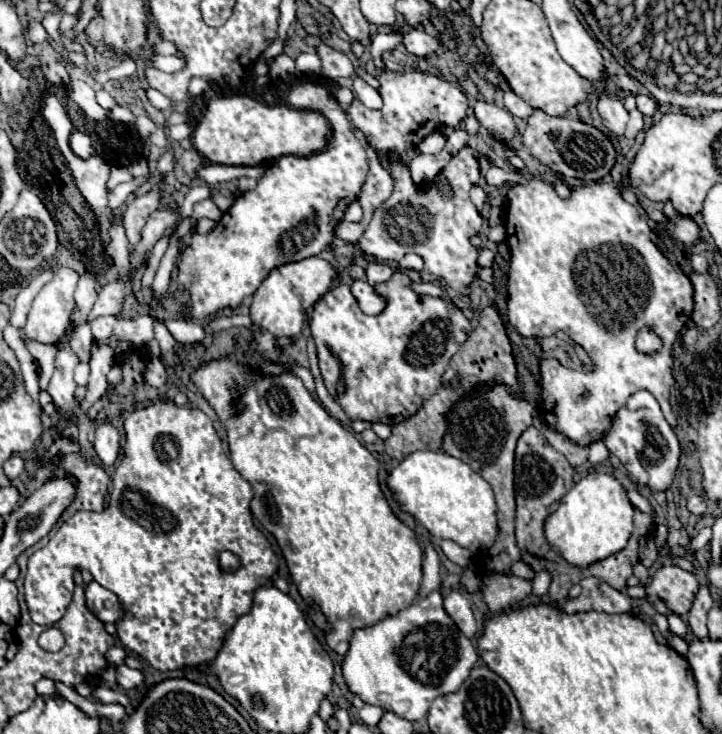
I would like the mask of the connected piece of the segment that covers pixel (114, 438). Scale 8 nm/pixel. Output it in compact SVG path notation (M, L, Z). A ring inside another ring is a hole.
M102 421L96 425L96 431L94 431L94 449L98 453L98 457L102 459L104 465L112 465L118 457L118 429L110 423L110 421Z

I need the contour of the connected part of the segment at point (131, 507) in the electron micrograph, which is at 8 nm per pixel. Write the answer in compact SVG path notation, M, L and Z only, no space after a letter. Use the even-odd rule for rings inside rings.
M158 395L158 399L154 401L154 405L148 405L144 409L132 409L130 413L126 413L124 419L124 431L126 431L126 445L124 445L124 457L120 461L120 465L116 467L116 473L112 477L112 495L110 495L110 505L102 511L102 513L88 513L88 511L76 511L70 519L66 519L62 523L62 527L56 531L56 535L48 541L46 547L38 549L36 553L32 553L32 557L28 559L28 573L24 579L24 595L26 595L26 605L30 611L30 617L34 623L38 625L52 625L58 623L66 609L68 603L71 602L74 593L74 571L76 569L86 569L92 573L94 581L98 581L102 587L110 589L112 593L118 595L118 599L122 601L124 607L124 617L118 623L118 639L124 645L124 649L138 653L142 659L146 659L154 669L158 671L172 671L184 665L194 665L194 663L204 663L216 657L216 653L220 651L226 633L234 627L236 619L240 615L246 615L252 607L252 595L254 589L260 585L270 583L270 577L278 571L278 557L270 545L270 541L266 539L266 535L254 525L254 517L250 511L250 503L254 497L254 489L252 485L234 469L232 461L226 457L224 449L222 449L222 441L212 425L212 419L202 413L200 409L194 407L176 407L170 405L170 397L168 395ZM220 551L232 551L240 557L242 567L236 573L220 573L218 567L218 553Z

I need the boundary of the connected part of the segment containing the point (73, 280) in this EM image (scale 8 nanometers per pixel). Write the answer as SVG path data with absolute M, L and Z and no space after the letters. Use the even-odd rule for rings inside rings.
M62 267L62 269L56 271L54 279L50 283L46 283L44 289L32 301L32 307L30 307L26 325L18 329L22 341L32 339L32 341L38 341L38 343L44 343L44 345L58 345L60 341L64 341L64 337L72 329L70 315L76 309L76 301L74 301L76 283L78 283L78 273L74 269Z

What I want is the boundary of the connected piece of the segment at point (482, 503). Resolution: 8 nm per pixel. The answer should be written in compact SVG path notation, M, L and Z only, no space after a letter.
M416 451L388 475L388 487L400 499L402 509L414 515L430 535L456 541L472 553L486 553L494 545L498 537L494 491L464 461L444 451Z

